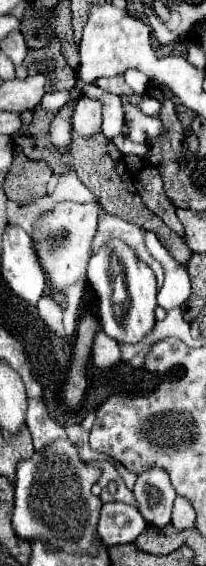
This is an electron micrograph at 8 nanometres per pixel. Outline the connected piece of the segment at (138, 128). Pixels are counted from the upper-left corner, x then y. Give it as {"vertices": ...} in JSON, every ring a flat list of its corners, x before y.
{"vertices":[[120,96,122,98,122,106,124,106,124,114,126,114,126,128,128,128,128,136,134,140,134,142,146,142,148,138,154,138,158,136,158,132,162,130,162,124,158,118,154,116,146,116,142,114,136,106,128,104,126,98,128,96]]}

